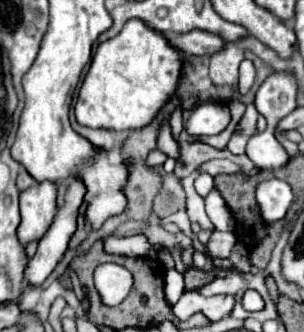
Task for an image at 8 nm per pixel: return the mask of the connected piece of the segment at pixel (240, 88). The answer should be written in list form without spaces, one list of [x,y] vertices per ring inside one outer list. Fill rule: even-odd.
[[[243,59],[241,61],[241,67],[239,67],[239,83],[237,83],[237,93],[239,95],[245,95],[251,85],[253,85],[253,79],[255,79],[255,67],[249,59]]]

